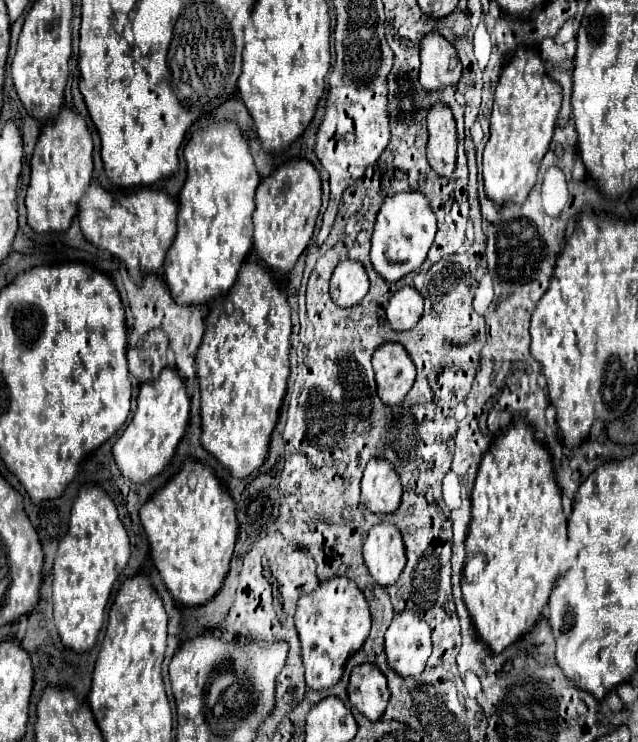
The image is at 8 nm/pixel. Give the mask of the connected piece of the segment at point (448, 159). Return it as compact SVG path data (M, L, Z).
M436 102L428 112L428 162L440 176L450 176L456 166L456 120L446 102Z

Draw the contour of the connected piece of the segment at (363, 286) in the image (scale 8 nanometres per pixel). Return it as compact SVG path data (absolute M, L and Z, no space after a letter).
M344 258L332 272L330 294L340 308L350 308L358 304L368 292L368 274L358 260Z

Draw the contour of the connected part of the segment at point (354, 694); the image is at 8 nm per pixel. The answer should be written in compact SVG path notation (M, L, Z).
M362 662L354 666L348 684L348 698L368 720L376 722L388 706L390 692L386 686L386 676L372 662Z

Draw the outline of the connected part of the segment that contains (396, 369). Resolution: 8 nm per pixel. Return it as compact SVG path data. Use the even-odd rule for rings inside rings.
M384 342L374 350L372 366L378 384L378 396L384 404L396 404L406 398L416 378L416 366L398 342Z

